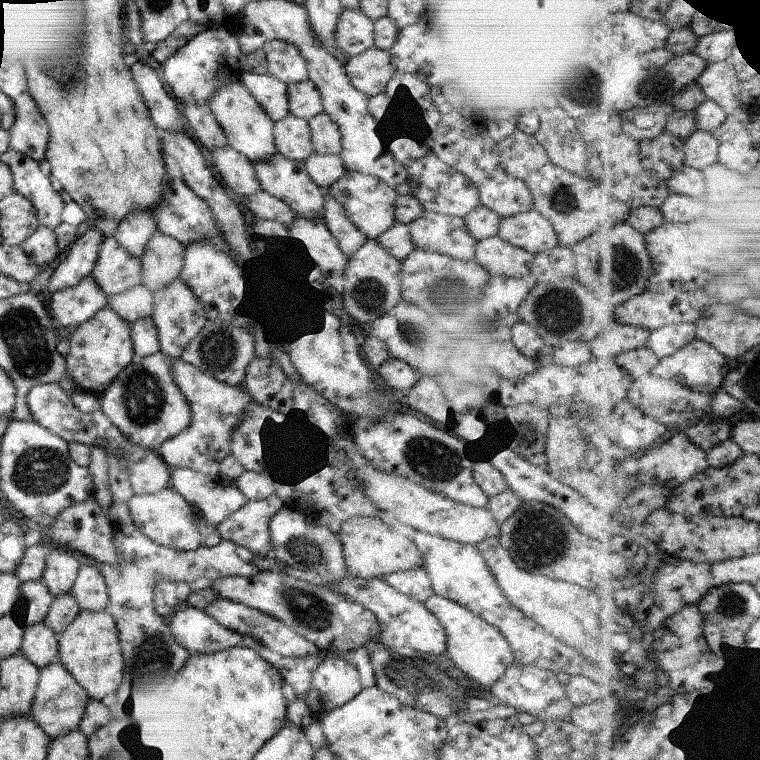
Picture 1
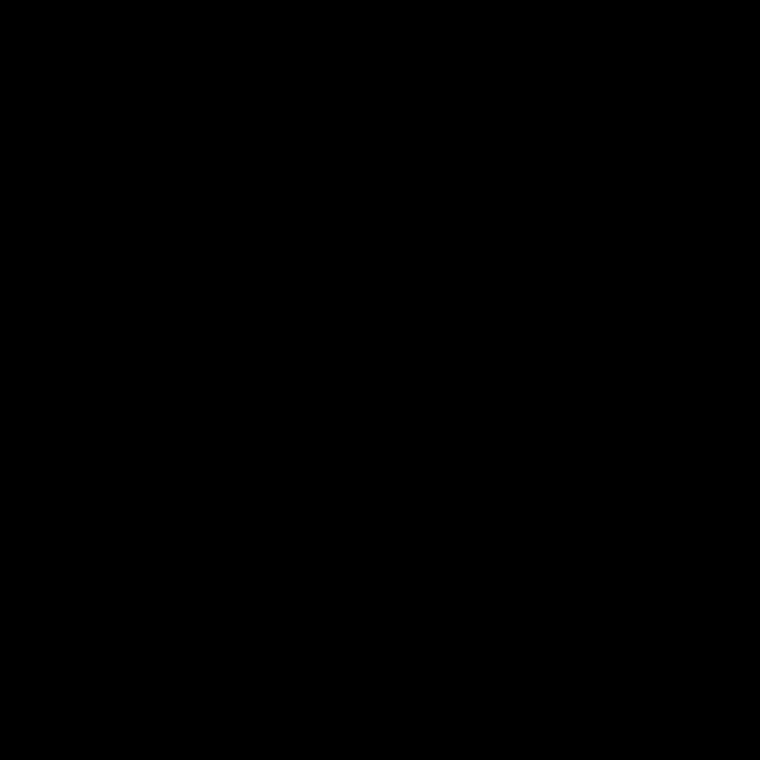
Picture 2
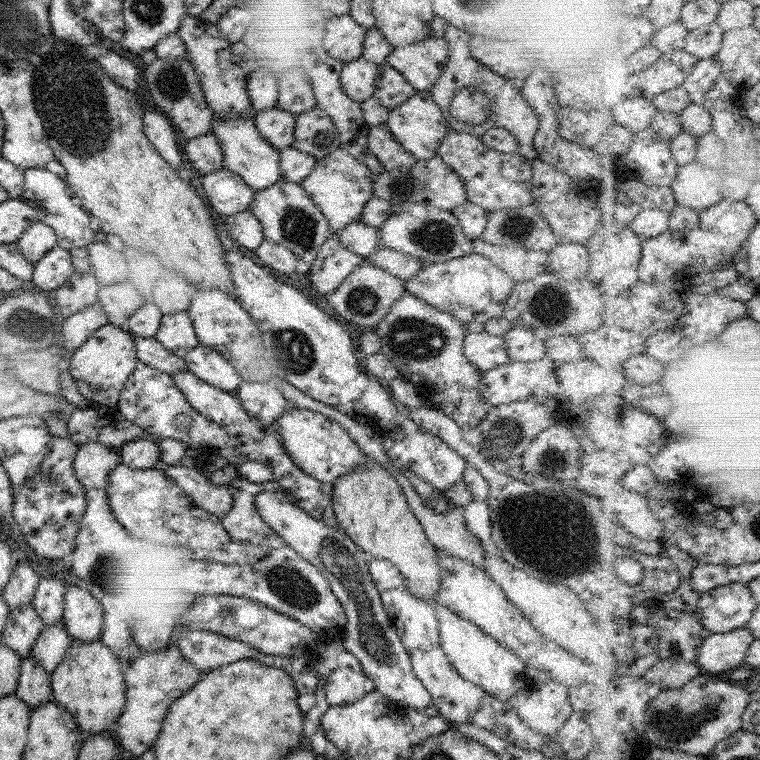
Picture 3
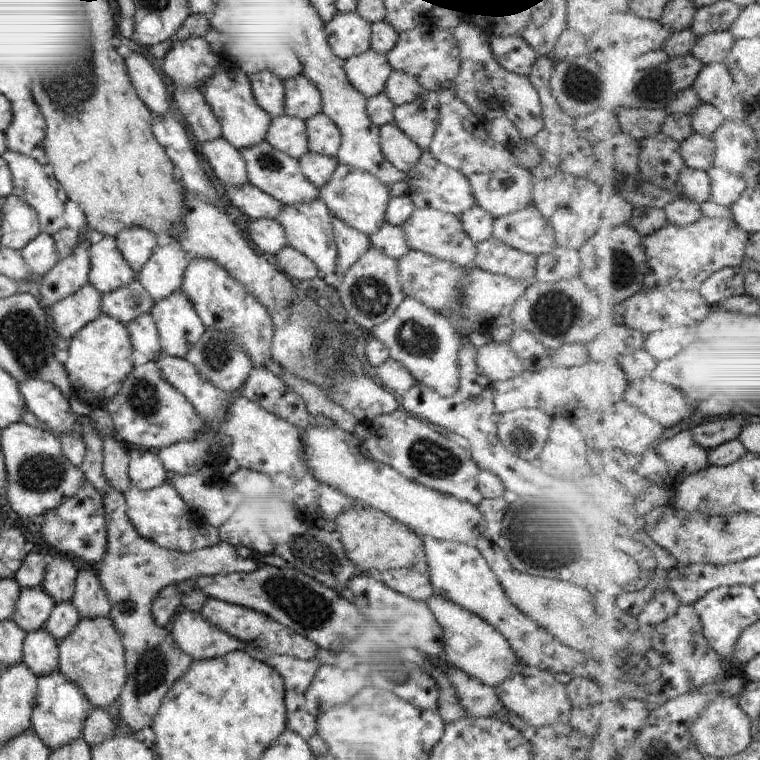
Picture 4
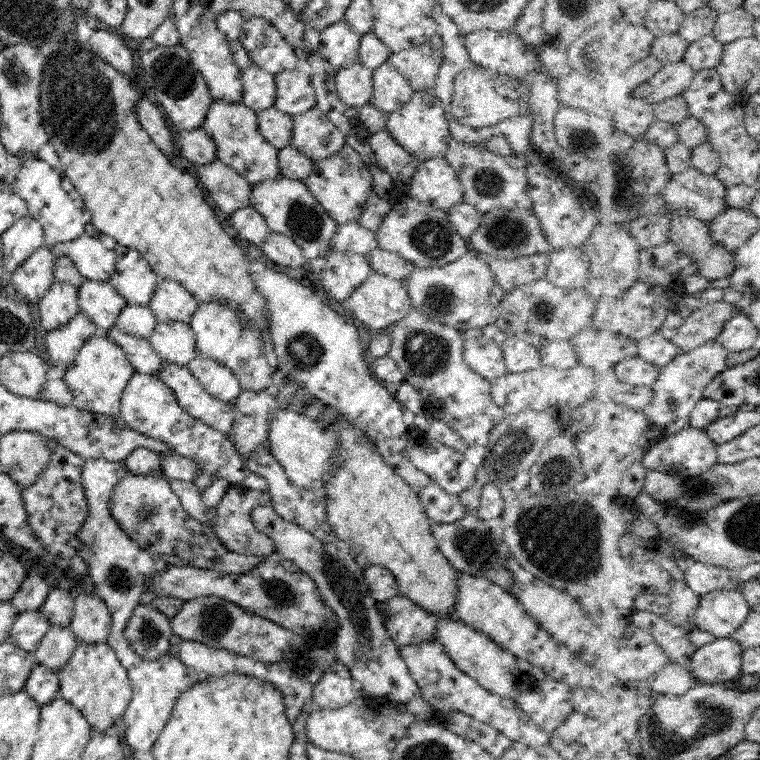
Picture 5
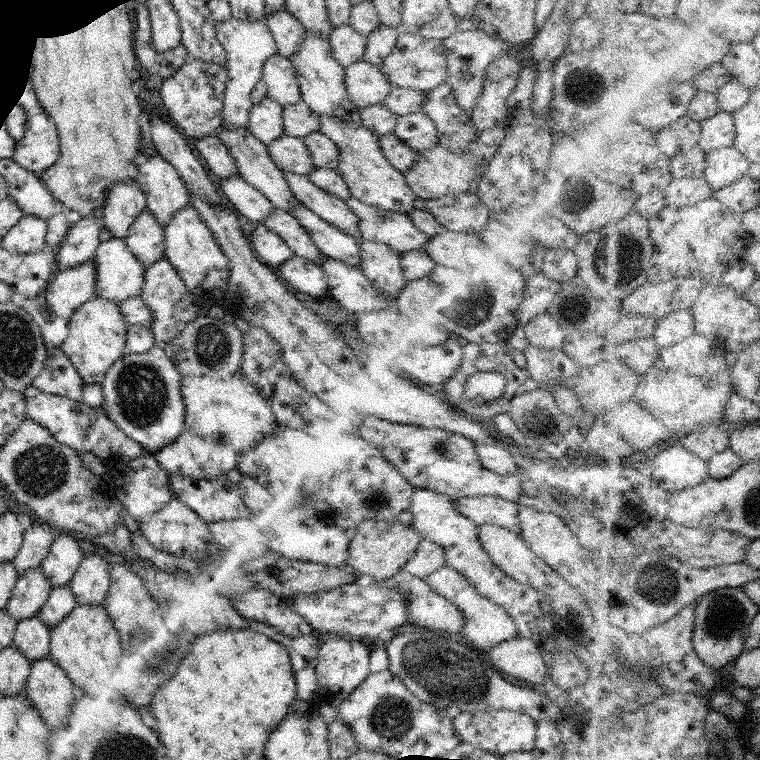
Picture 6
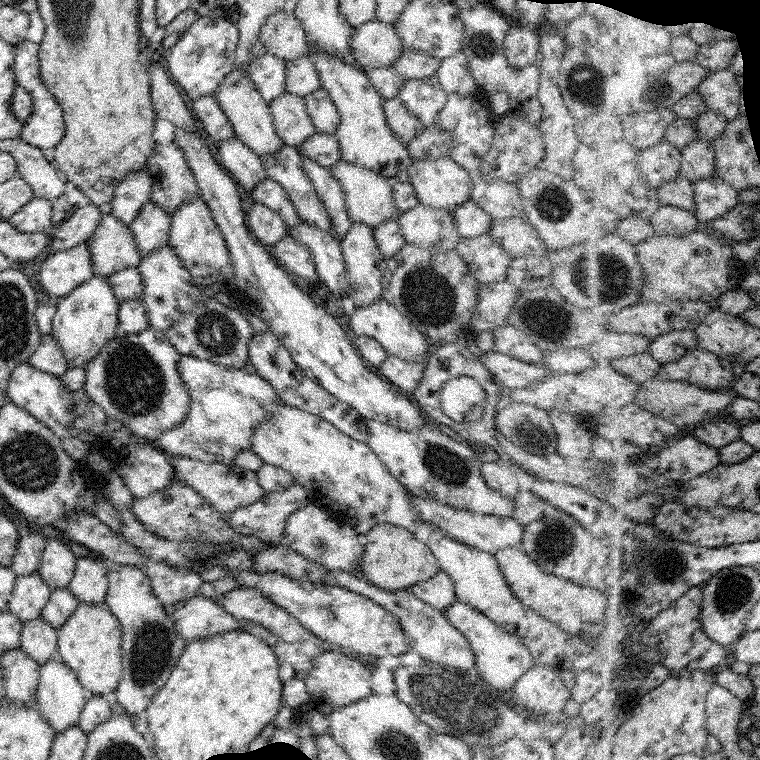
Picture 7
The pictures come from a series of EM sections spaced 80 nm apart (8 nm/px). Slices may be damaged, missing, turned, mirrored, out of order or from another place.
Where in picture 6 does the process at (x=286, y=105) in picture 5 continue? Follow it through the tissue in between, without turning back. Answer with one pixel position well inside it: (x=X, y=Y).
(x=299, y=121)

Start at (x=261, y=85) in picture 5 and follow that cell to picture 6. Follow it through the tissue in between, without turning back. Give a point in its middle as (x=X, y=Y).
(x=265, y=122)

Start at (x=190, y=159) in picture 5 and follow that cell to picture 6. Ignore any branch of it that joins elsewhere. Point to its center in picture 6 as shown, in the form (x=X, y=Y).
(x=251, y=203)

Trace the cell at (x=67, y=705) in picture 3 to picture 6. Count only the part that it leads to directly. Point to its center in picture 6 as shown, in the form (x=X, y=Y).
(x=83, y=643)

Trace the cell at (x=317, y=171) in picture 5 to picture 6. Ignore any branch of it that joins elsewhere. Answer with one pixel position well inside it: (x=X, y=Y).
(x=378, y=226)

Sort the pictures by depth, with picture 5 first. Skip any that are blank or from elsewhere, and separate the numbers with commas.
5, 3, 4, 1, 7, 6

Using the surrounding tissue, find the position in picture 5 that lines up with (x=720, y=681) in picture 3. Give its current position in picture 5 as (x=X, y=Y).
(x=723, y=690)

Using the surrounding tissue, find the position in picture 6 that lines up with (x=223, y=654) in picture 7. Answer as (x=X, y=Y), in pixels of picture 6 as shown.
(x=238, y=659)

